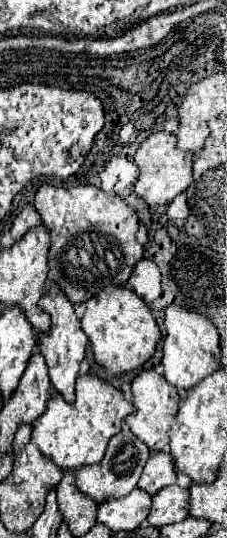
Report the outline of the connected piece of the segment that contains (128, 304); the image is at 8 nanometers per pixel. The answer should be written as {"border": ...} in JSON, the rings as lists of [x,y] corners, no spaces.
{"border":[[[110,285],[100,289],[100,293],[92,299],[84,301],[84,307],[86,311],[82,315],[82,331],[92,343],[94,359],[104,365],[108,373],[126,373],[140,367],[154,355],[160,329],[150,307],[140,301],[140,295],[136,295],[132,289],[126,285]]]}

